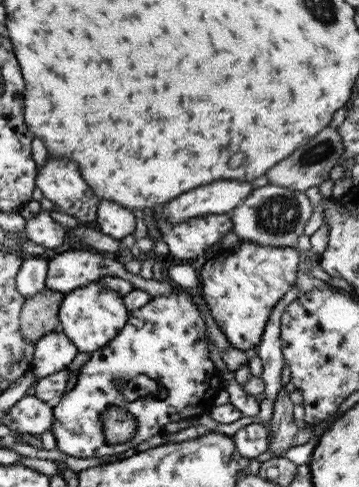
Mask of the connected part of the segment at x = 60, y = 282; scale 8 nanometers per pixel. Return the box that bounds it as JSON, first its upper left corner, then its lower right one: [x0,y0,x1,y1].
[45,248,177,298]

